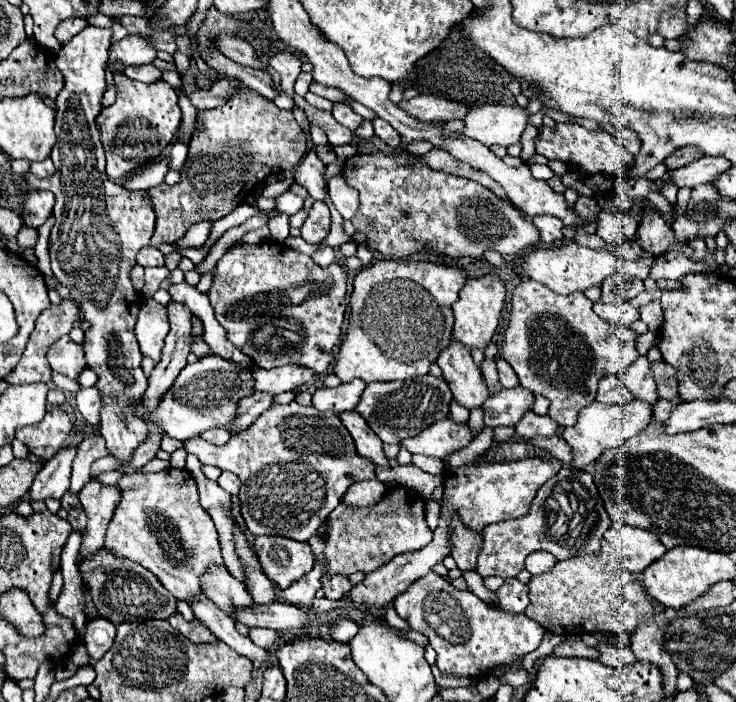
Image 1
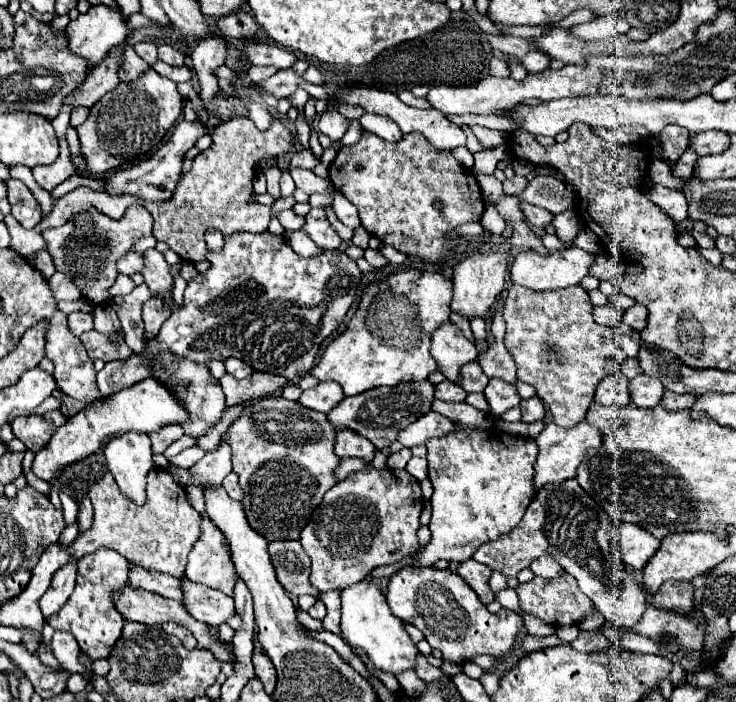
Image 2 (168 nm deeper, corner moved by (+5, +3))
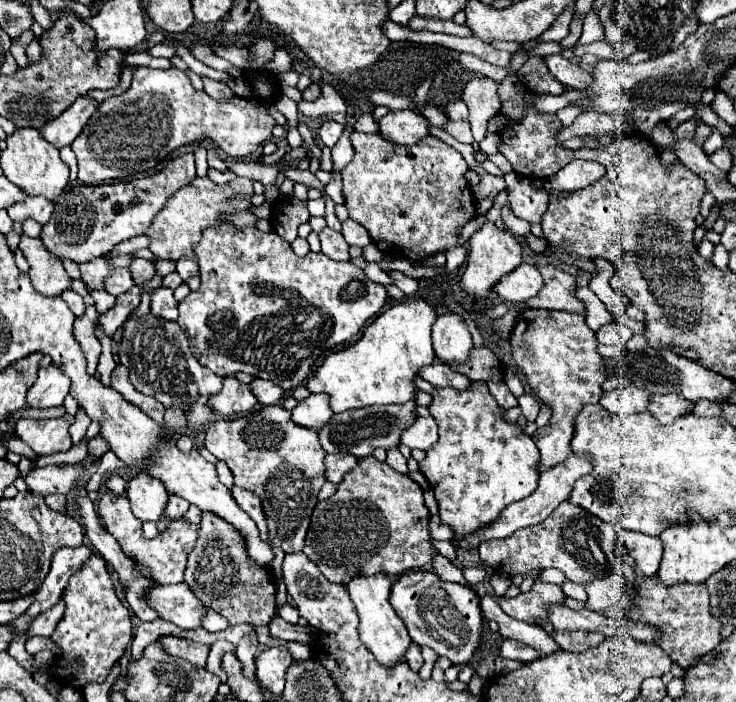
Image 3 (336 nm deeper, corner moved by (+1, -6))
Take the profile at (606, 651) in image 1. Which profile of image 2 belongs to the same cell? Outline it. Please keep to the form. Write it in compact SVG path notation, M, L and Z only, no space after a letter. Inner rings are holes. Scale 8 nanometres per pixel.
M580 631L578 637L572 641L572 647L582 653L596 653L610 649L612 643L600 631Z

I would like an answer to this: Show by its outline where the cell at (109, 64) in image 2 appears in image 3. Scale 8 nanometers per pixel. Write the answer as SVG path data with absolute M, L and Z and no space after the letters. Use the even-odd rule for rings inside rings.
M86 94L78 96L78 100L68 110L54 118L54 122L42 126L40 134L48 138L48 142L52 142L56 148L68 146L70 142L74 142L74 138L78 138L78 134L84 130L86 122L98 108L100 108L98 100L92 100Z

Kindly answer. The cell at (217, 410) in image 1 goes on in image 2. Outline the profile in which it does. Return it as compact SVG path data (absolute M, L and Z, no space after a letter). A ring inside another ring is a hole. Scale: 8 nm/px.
M142 379L138 381L138 385L126 387L116 395L110 395L104 401L98 401L94 405L88 407L88 411L78 413L74 417L68 419L66 425L62 425L54 437L50 439L50 443L40 449L34 457L32 463L32 473L48 483L60 479L62 471L78 461L82 461L88 455L98 453L104 437L110 435L118 435L118 433L126 433L126 431L142 431L142 433L150 433L150 431L158 431L164 425L170 423L184 423L188 417L186 409L176 401L176 397L156 379Z

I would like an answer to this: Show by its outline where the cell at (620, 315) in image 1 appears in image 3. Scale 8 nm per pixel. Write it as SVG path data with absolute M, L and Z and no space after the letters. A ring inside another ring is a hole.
M608 322L596 332L598 342L600 344L610 344L610 346L626 346L630 336L632 336L632 330L628 330L626 326L620 326L616 322Z

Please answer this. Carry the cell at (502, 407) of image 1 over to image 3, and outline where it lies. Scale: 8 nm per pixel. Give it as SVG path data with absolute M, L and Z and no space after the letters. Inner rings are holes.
M490 382L488 388L490 388L490 394L496 398L496 402L498 402L498 406L500 406L502 410L508 410L508 408L518 406L516 398L510 394L510 390L508 390L508 386L506 386L504 382L500 382L500 384Z

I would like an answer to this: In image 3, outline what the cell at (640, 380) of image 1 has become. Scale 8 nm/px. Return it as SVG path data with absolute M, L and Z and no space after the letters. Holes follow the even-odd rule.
M676 394L668 396L652 396L648 404L648 412L662 424L674 422L678 416L686 414L690 410L692 402L686 402L684 398L678 398Z

